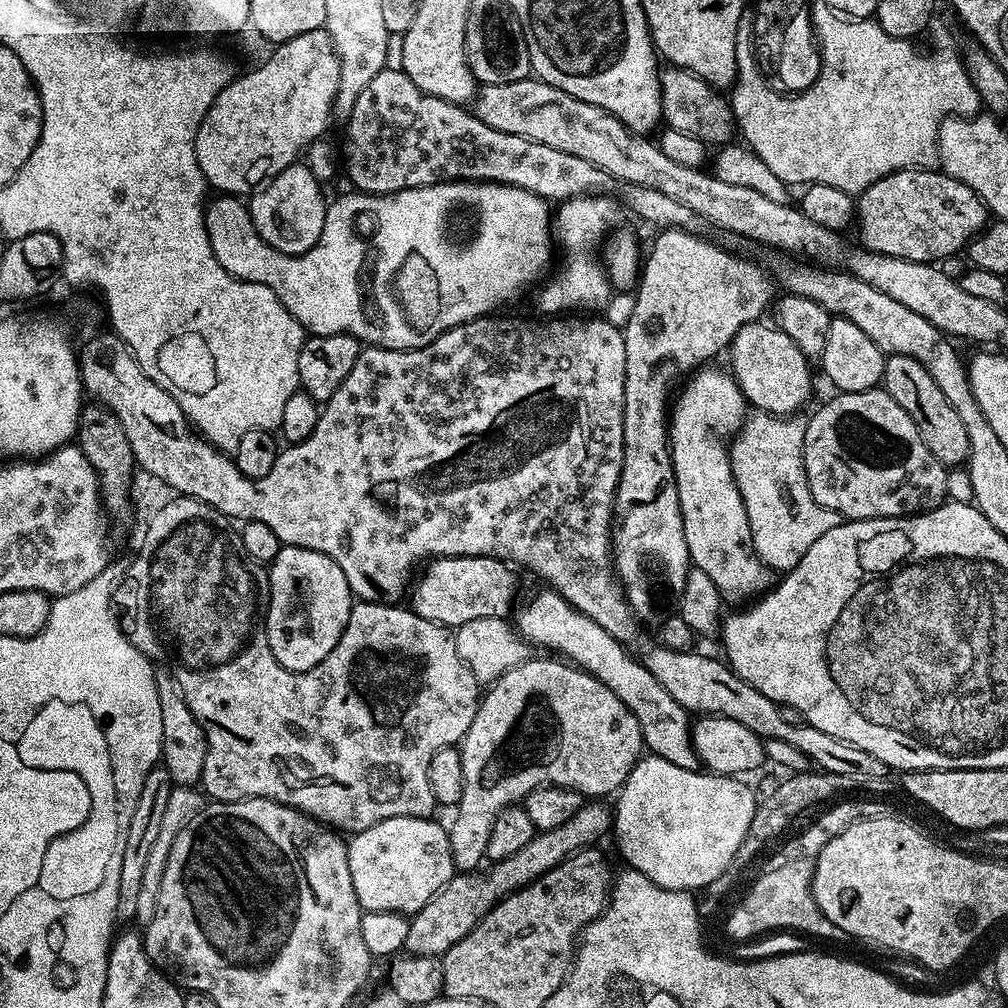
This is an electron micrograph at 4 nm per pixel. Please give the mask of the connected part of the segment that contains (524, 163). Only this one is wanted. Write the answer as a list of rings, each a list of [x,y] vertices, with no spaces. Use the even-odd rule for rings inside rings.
[[[385,67],[362,90],[348,117],[346,170],[352,186],[368,195],[384,195],[448,180],[489,180],[492,184],[530,190],[530,194],[538,194],[549,202],[567,202],[586,196],[615,196],[623,207],[625,205],[644,221],[658,226],[657,229],[680,228],[683,232],[702,237],[711,235],[710,232],[714,230],[708,218],[695,214],[690,206],[677,202],[658,190],[618,180],[607,174],[606,170],[594,166],[594,162],[586,162],[586,158],[578,158],[575,154],[566,154],[566,150],[554,150],[554,146],[542,146],[542,142],[494,130],[494,126],[486,126],[486,122],[478,119],[475,113],[466,111],[468,110],[461,105],[427,95],[414,86],[413,80],[404,71]]]

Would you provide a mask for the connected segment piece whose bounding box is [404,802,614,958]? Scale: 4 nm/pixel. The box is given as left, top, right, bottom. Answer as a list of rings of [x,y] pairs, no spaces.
[[[586,802],[580,807],[578,814],[570,818],[570,822],[562,822],[562,826],[554,830],[537,832],[530,842],[526,842],[526,846],[522,846],[522,850],[518,850],[518,854],[510,854],[510,858],[495,861],[488,866],[492,868],[485,867],[480,871],[453,875],[452,880],[442,885],[438,894],[434,894],[434,898],[430,898],[430,902],[426,902],[426,906],[422,906],[422,910],[418,910],[411,917],[410,934],[406,934],[405,949],[414,956],[443,957],[450,950],[450,946],[462,942],[462,938],[466,938],[466,934],[470,934],[470,930],[478,926],[482,917],[503,896],[517,892],[531,880],[536,880],[561,864],[567,856],[572,856],[583,848],[599,845],[599,840],[607,832],[609,835],[614,824],[613,809],[604,804],[607,803]]]

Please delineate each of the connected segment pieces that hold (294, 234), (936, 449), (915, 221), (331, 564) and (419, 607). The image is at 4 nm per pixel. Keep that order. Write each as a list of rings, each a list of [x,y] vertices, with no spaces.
[[[303,163],[291,164],[282,174],[264,185],[263,188],[251,193],[247,201],[248,212],[252,216],[252,225],[255,226],[257,234],[267,242],[271,248],[279,252],[285,252],[287,256],[301,256],[304,252],[309,252],[318,242],[322,234],[324,219],[328,213],[328,204],[324,200],[324,192],[321,181],[314,178],[314,174]]]
[[[889,355],[884,362],[882,388],[883,391],[890,394],[890,398],[894,398],[894,402],[898,402],[898,406],[902,406],[902,410],[906,410],[906,414],[910,414],[910,418],[918,426],[918,434],[922,434],[922,442],[926,442],[930,454],[934,454],[934,458],[938,458],[940,464],[945,466],[963,465],[967,461],[970,438],[966,434],[966,426],[962,422],[962,418],[958,418],[958,410],[954,410],[954,406],[950,406],[950,402],[946,402],[946,394],[942,394],[938,382],[934,382],[934,378],[930,378],[930,370],[926,370],[926,366],[922,366],[922,362],[909,356]]]
[[[903,168],[900,172],[893,172],[891,176],[883,176],[865,192],[859,193],[858,216],[861,221],[864,219],[862,244],[868,251],[913,260],[919,264],[932,264],[940,262],[936,260],[944,260],[947,256],[954,255],[955,252],[963,253],[968,245],[985,231],[990,220],[990,209],[970,186],[943,171]]]
[[[281,547],[280,553],[270,562],[269,568],[272,569],[267,569],[266,572],[266,615],[262,620],[268,645],[283,668],[291,672],[305,672],[321,664],[342,638],[354,603],[352,591],[338,562],[314,550]]]
[[[437,556],[427,561],[426,567],[419,573],[411,589],[413,592],[410,607],[422,618],[435,624],[442,624],[449,630],[460,628],[466,622],[474,622],[474,618],[511,617],[517,603],[516,576],[511,570],[513,571],[505,561],[496,560],[492,556]]]

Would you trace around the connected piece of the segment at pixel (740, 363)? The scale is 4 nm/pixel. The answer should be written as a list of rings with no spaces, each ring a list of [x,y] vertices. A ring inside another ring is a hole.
[[[764,323],[743,324],[732,336],[727,349],[732,359],[730,371],[736,377],[737,389],[751,407],[753,404],[753,409],[772,416],[790,416],[801,411],[800,407],[812,392],[810,360],[790,342],[790,334],[771,323]]]

